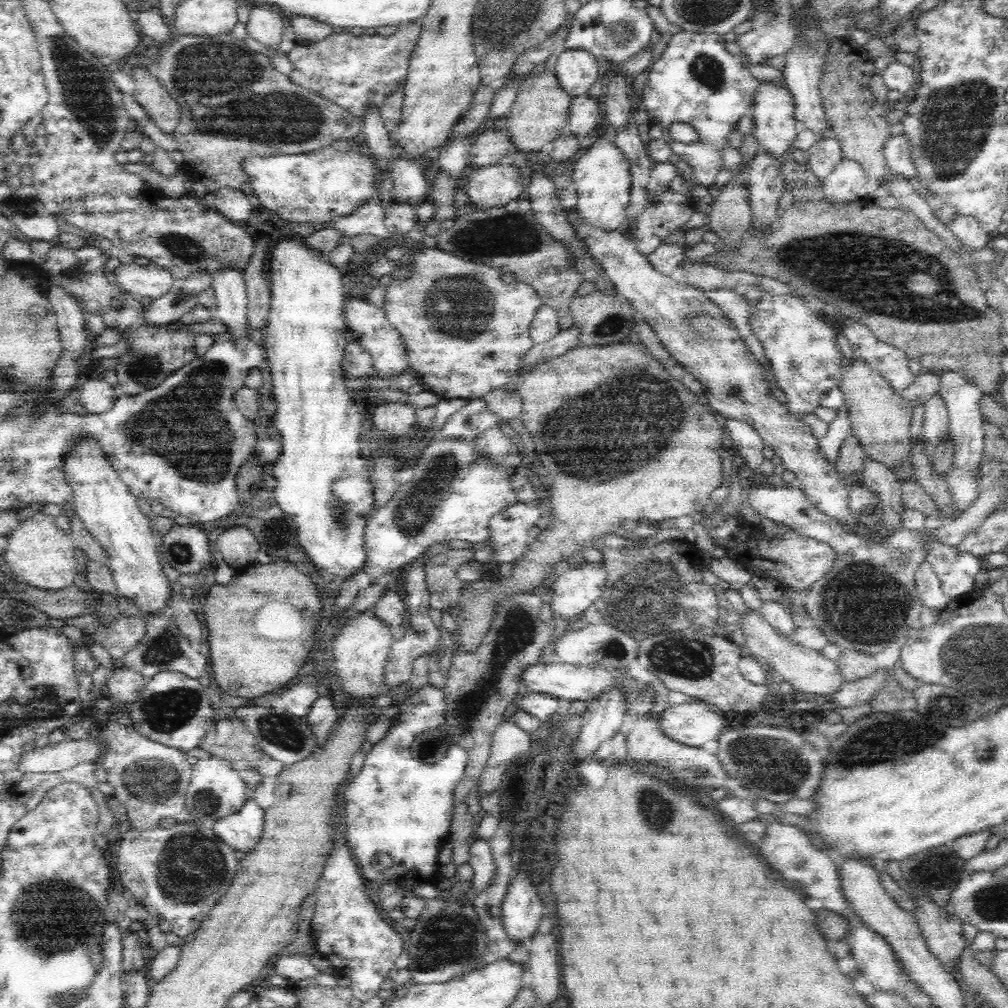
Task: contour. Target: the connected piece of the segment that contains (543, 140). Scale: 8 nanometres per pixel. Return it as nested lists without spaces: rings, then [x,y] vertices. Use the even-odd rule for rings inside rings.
[[[554,68],[530,75],[523,82],[516,102],[505,117],[506,129],[513,145],[513,151],[531,154],[553,142],[554,146],[550,154],[552,160],[560,163],[570,160],[579,148],[577,138],[566,133],[571,100],[571,96],[565,94],[560,87]]]

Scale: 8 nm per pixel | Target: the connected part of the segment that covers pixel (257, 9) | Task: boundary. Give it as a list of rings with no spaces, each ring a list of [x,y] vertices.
[[[253,5],[246,23],[247,36],[260,42],[275,55],[279,52],[285,23],[284,16],[278,15],[274,8],[268,5]]]

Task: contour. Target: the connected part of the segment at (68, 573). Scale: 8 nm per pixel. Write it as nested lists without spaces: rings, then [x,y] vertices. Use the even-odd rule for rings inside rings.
[[[38,511],[6,534],[8,545],[2,554],[6,564],[21,582],[43,590],[63,590],[74,585],[76,548],[68,531],[56,525],[56,517]]]

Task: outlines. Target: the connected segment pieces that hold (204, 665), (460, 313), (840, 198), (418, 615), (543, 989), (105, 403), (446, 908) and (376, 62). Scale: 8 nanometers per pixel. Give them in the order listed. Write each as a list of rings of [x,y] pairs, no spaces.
[[[164,615],[146,616],[146,618],[150,618],[150,622],[146,624],[147,634],[144,642],[138,644],[138,648],[134,648],[130,654],[126,654],[119,665],[137,670],[146,681],[164,671],[176,671],[194,680],[202,678],[208,670],[208,660],[189,644],[175,626],[172,617]]]
[[[418,246],[412,248],[412,250],[407,250],[404,253],[403,259],[405,261],[403,268],[408,270],[408,274],[410,275],[404,280],[404,284],[402,284],[404,288],[387,288],[383,307],[385,308],[388,320],[394,325],[394,328],[398,329],[398,332],[403,338],[409,358],[409,366],[418,373],[422,386],[440,398],[468,399],[483,398],[487,392],[500,388],[500,386],[514,380],[517,374],[516,366],[518,366],[518,362],[522,360],[522,356],[533,345],[528,328],[530,328],[530,322],[532,322],[532,318],[534,318],[534,314],[536,314],[536,310],[538,310],[538,306],[541,304],[540,297],[538,297],[536,291],[525,282],[515,280],[507,283],[502,279],[502,273],[500,271],[484,264],[468,262],[467,260],[458,258],[454,254],[448,253],[448,251],[437,250],[436,247],[428,248]]]
[[[843,158],[834,168],[834,171],[823,182],[823,193],[827,200],[836,204],[856,203],[862,197],[866,197],[866,172],[856,160]]]
[[[434,544],[434,548],[420,552],[416,558],[410,560],[408,569],[408,578],[406,578],[406,597],[405,608],[407,611],[407,619],[405,621],[404,636],[401,640],[396,640],[392,644],[387,662],[384,664],[384,676],[382,681],[386,685],[386,689],[394,690],[398,686],[407,684],[412,674],[412,666],[415,660],[422,657],[425,653],[432,651],[441,640],[437,626],[432,622],[432,618],[428,616],[430,592],[426,583],[425,564],[430,558],[430,554],[438,554],[444,552],[448,548],[448,544]]]
[[[536,930],[526,944],[529,950],[529,983],[542,1004],[556,1000],[560,992],[560,966],[558,966],[558,938],[552,932]]]
[[[99,376],[85,379],[82,387],[79,388],[80,396],[78,404],[86,408],[90,414],[102,414],[112,408],[112,404],[119,394]]]
[[[427,899],[416,925],[405,935],[411,978],[418,984],[440,984],[470,972],[486,948],[485,927],[474,907],[467,902]]]
[[[421,19],[403,25],[390,36],[336,31],[320,42],[299,42],[287,53],[292,62],[287,77],[292,85],[334,102],[362,118],[367,103],[374,103],[380,108],[396,86],[404,86],[408,60],[418,40],[420,25]]]

